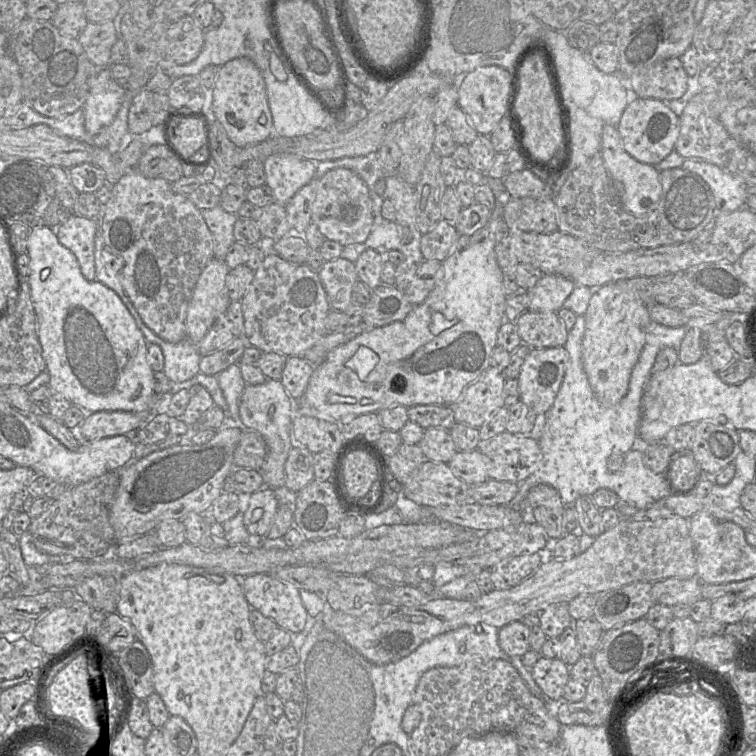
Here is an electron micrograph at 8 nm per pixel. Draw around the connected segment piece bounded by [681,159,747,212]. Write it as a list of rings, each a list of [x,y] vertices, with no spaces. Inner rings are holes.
[[[684,159],[681,168],[700,176],[709,186],[717,212],[746,208],[746,184],[716,165],[700,159]]]

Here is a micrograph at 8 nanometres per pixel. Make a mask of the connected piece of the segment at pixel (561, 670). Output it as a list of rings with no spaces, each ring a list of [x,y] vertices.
[[[544,658],[531,668],[531,674],[543,693],[554,701],[562,701],[564,687],[570,677],[570,666],[559,658]]]

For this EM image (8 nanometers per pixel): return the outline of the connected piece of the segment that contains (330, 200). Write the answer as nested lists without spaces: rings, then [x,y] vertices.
[[[347,168],[326,172],[318,181],[311,223],[317,225],[327,240],[336,241],[342,246],[365,242],[373,227],[374,214],[370,190],[363,179]]]

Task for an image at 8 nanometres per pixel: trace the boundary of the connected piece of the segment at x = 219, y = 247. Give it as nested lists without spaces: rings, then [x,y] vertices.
[[[219,205],[201,211],[213,237],[214,258],[224,260],[230,246],[235,242],[233,229],[238,219],[237,214],[226,212]]]

